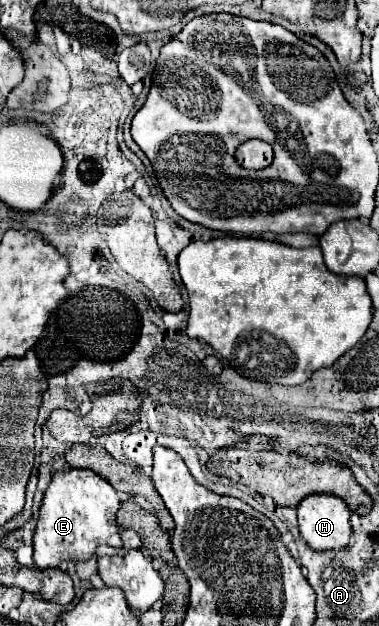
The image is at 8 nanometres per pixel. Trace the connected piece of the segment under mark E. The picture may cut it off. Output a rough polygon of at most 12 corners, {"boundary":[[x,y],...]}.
{"boundary":[[57,471],[33,533],[39,569],[121,547],[119,493]]}

